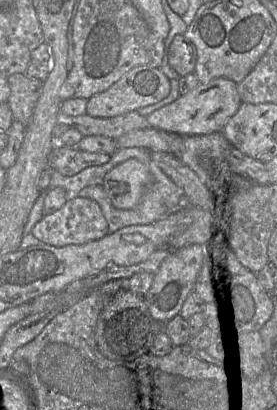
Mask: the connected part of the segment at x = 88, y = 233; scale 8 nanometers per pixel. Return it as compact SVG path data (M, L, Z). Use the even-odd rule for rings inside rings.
M77 196L73 199L68 199L54 213L43 216L33 227L31 234L39 243L61 248L99 240L109 232L107 221L99 205L94 200Z

